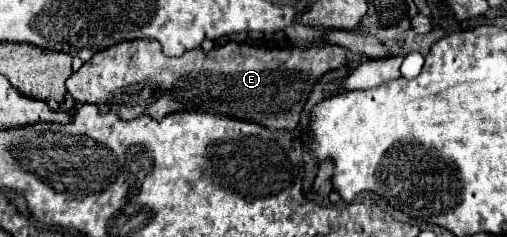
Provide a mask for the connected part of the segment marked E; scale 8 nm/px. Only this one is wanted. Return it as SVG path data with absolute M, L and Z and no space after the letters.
M142 38L94 54L66 80L66 92L76 102L98 106L100 114L114 112L124 120L144 114L158 120L172 112L202 112L258 122L268 130L294 130L316 80L344 64L344 50L332 44L308 50L264 50L228 42L210 52L194 48L180 58L168 58L156 40Z

